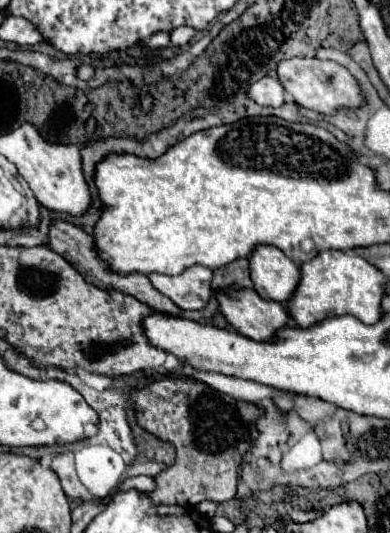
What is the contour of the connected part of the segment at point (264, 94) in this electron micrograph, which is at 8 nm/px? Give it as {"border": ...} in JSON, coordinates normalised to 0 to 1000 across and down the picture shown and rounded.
{"border":[[[672,144],[651,159],[641,159],[636,182],[646,189],[656,189],[662,197],[692,197],[692,201],[713,201],[713,197],[723,197],[733,189],[728,163],[703,144]]]}

